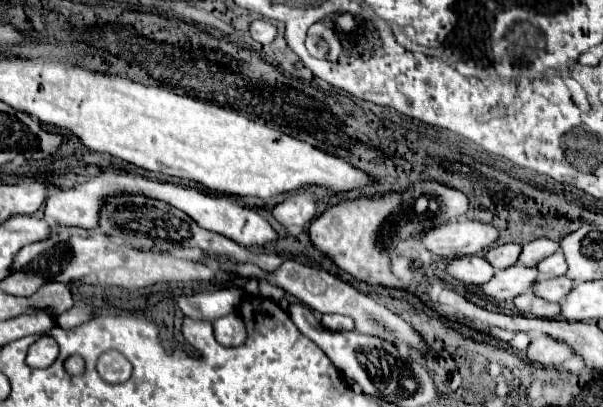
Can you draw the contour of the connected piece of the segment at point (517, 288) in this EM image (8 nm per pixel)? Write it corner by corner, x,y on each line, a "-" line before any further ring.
515,263
503,271
497,271
495,279
481,285
481,289
493,299
515,299
517,295
533,291
539,275
541,273
537,267
525,267

